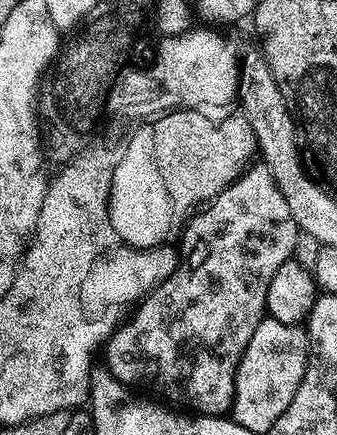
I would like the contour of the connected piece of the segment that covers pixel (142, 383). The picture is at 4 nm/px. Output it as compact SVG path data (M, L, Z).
M261 163L251 164L241 177L237 177L228 188L217 193L213 201L209 202L201 211L195 212L186 222L180 233L180 238L182 237L180 256L172 275L168 279L164 279L164 283L160 283L155 289L150 290L129 314L128 320L119 324L118 328L114 330L114 334L110 336L110 340L105 342L105 368L109 369L110 374L123 386L159 393L160 396L167 397L167 399L162 399L169 402L171 406L187 405L190 408L187 410L203 417L221 417L229 414L234 401L234 373L238 369L238 361L248 347L248 339L252 339L252 331L256 331L256 327L267 316L266 300L268 299L268 287L272 283L272 275L276 275L276 271L280 271L284 262L293 258L299 232L296 219L292 219L292 211L288 211L288 203L284 203L284 195L280 195L280 187L276 187L276 179L272 179L272 171L268 171L268 167Z

